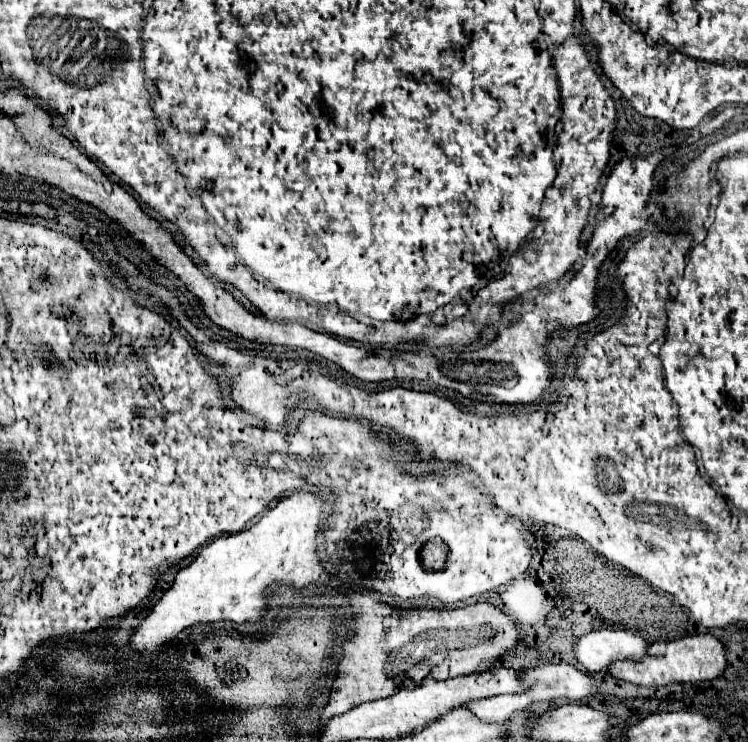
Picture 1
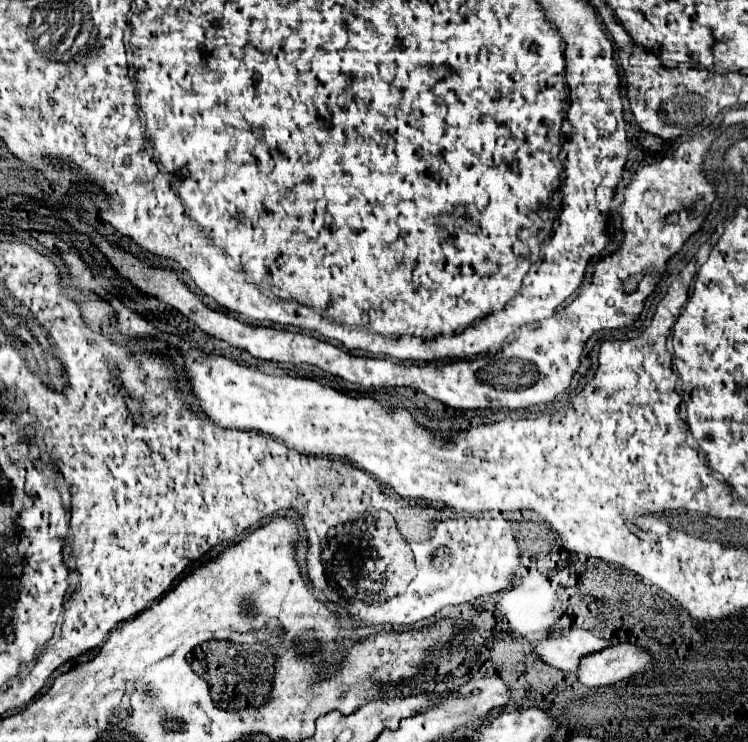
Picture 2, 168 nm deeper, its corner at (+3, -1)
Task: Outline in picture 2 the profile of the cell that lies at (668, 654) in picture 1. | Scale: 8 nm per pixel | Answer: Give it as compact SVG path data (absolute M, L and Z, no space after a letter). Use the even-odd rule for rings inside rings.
M619 643L581 659L577 679L587 687L613 685L649 667L651 655L637 645Z

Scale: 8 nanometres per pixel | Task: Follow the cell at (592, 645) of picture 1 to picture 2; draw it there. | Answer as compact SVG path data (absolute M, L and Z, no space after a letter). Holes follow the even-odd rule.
M573 629L567 635L543 639L533 647L533 653L539 661L561 669L561 671L577 671L581 657L601 651L611 643L595 637L591 631Z

